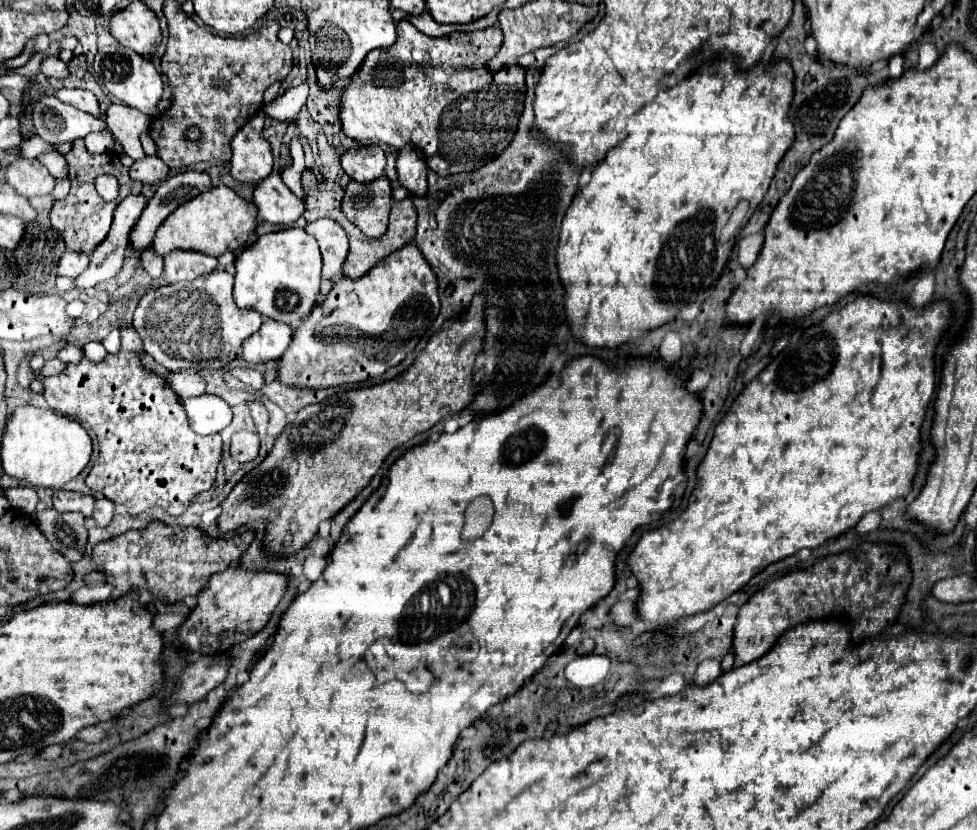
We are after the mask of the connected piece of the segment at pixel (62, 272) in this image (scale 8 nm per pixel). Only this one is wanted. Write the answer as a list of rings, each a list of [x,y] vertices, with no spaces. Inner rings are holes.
[[[66,250],[58,262],[58,276],[78,278],[86,268],[88,268],[88,256],[86,254]]]

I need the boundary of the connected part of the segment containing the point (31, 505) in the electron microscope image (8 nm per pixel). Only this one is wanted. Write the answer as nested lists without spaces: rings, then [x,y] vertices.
[[[26,486],[26,488],[10,488],[4,490],[4,496],[10,500],[10,504],[26,514],[34,514],[36,512],[36,504],[38,504],[38,494],[34,488]]]

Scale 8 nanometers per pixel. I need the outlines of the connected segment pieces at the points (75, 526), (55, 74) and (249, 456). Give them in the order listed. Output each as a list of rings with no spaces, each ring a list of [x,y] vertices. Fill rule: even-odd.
[[[46,508],[36,512],[36,524],[40,532],[50,540],[50,544],[70,562],[80,562],[84,558],[86,542],[88,542],[88,526],[86,518],[78,512],[56,512],[54,508]]]
[[[50,56],[42,62],[42,74],[52,78],[68,78],[68,66],[58,56]]]
[[[236,432],[232,436],[232,446],[230,446],[230,452],[232,452],[232,458],[240,464],[246,464],[246,462],[252,462],[258,458],[258,452],[260,452],[260,438],[258,434],[254,432]]]

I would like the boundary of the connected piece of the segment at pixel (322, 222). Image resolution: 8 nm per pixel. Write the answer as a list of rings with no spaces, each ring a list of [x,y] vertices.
[[[320,218],[316,222],[306,224],[306,232],[318,240],[322,252],[322,280],[336,282],[342,274],[342,264],[348,256],[348,236],[340,224],[330,218]]]

